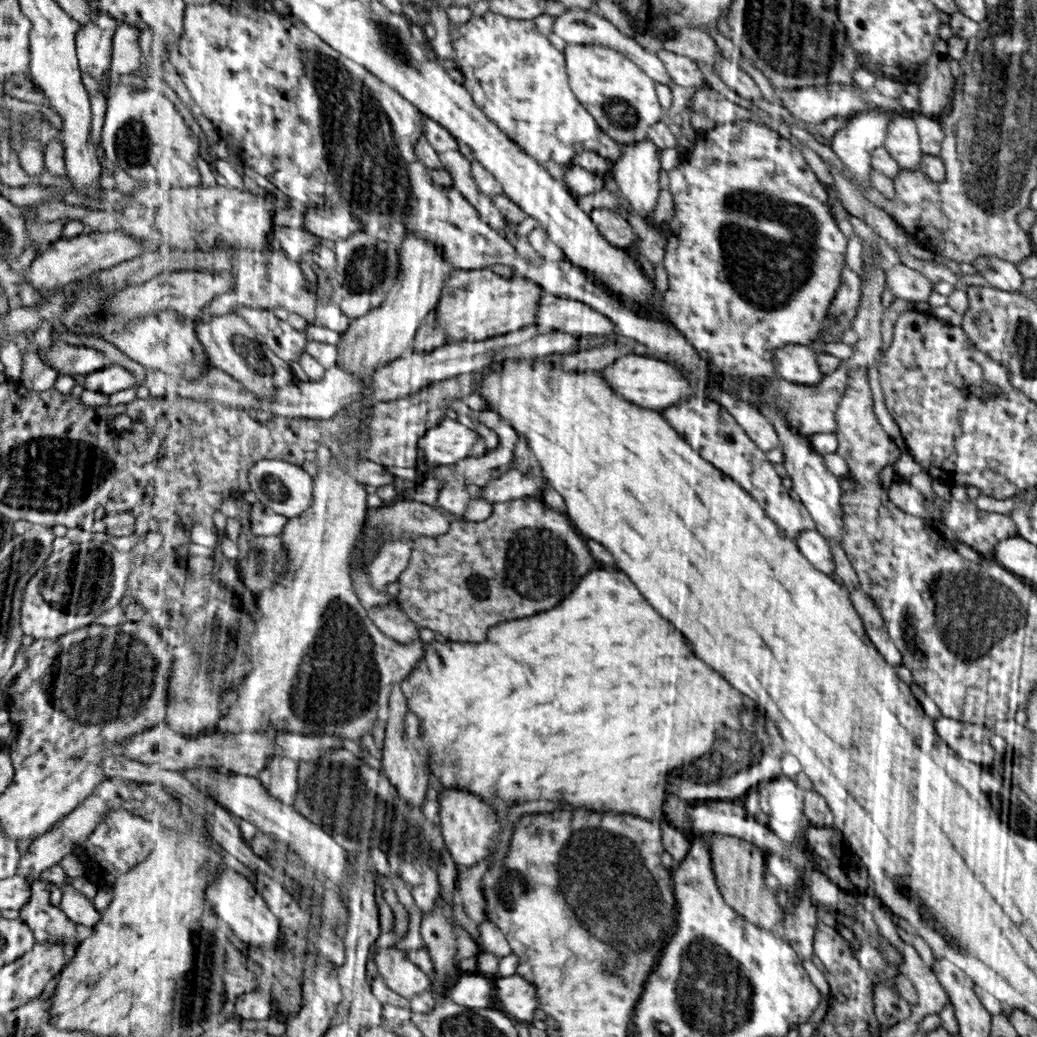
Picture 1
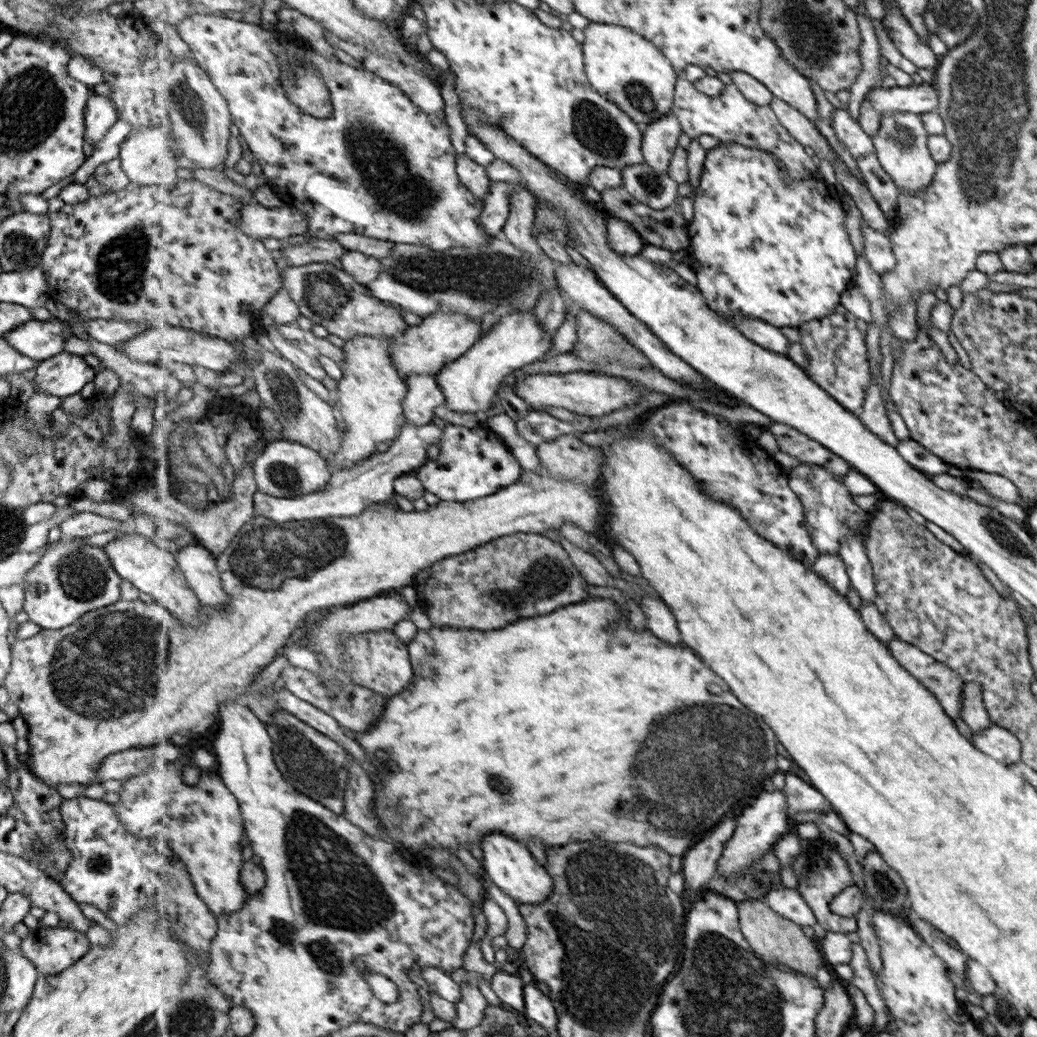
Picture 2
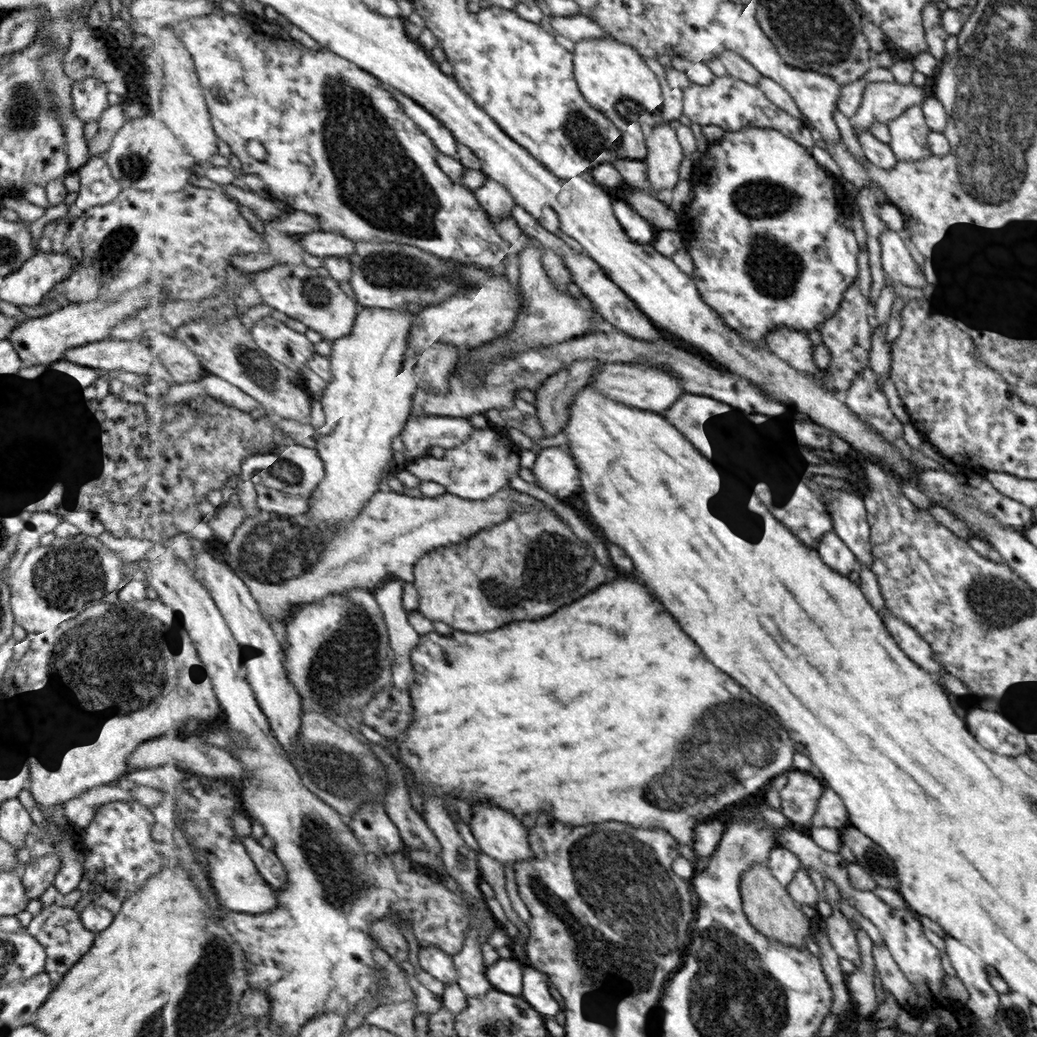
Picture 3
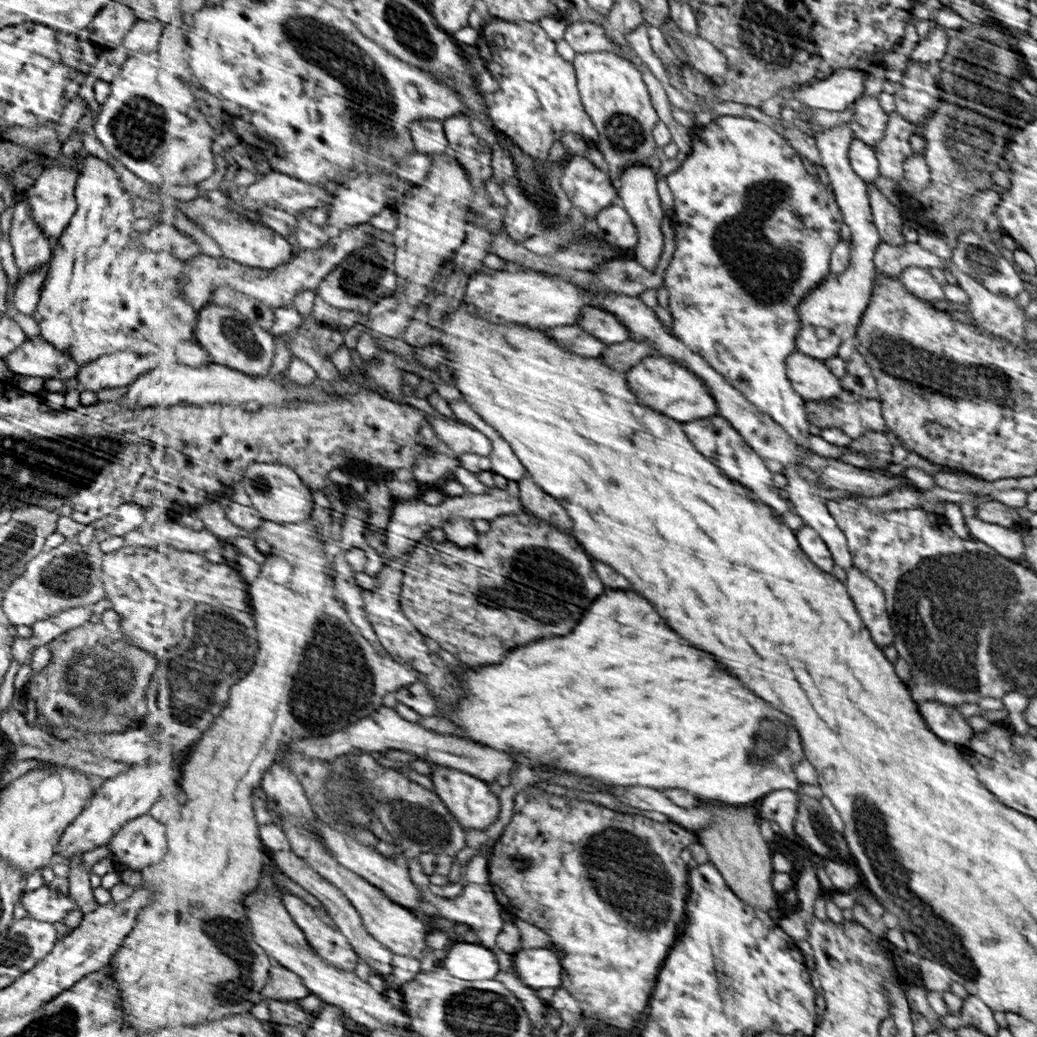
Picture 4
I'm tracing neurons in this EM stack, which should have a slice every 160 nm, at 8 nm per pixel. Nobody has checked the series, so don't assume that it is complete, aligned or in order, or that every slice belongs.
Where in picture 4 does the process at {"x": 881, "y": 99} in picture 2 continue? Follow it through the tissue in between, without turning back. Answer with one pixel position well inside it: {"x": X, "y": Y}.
{"x": 829, "y": 318}

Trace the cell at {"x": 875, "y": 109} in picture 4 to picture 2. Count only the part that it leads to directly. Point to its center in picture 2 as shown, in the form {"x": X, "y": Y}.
{"x": 901, "y": 149}

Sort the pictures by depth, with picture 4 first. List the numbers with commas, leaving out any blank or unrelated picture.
4, 1, 3, 2

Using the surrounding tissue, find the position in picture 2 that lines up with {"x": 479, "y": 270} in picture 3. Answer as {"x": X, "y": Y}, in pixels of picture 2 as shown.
{"x": 486, "y": 264}

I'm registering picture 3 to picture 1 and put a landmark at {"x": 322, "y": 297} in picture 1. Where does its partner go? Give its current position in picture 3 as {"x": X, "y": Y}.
{"x": 322, "y": 294}

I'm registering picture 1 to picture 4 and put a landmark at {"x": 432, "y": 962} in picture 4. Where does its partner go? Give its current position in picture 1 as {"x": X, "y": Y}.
{"x": 421, "y": 985}

